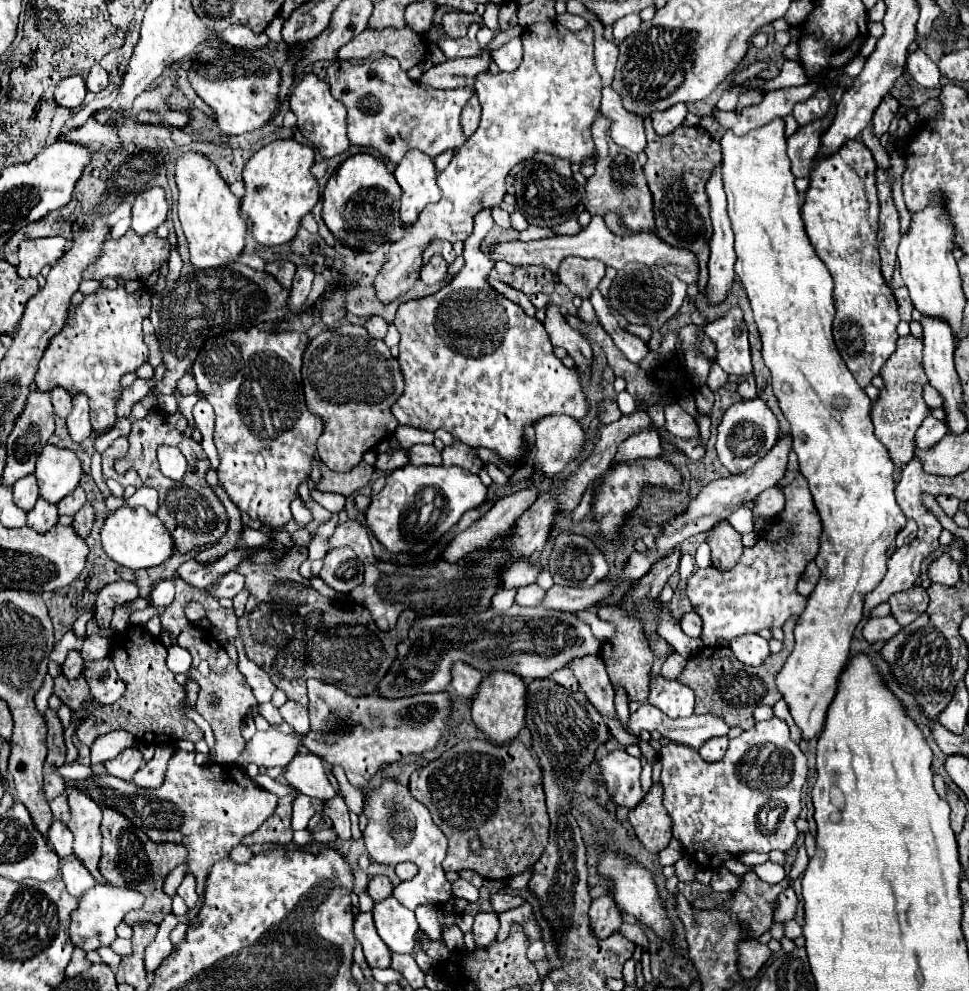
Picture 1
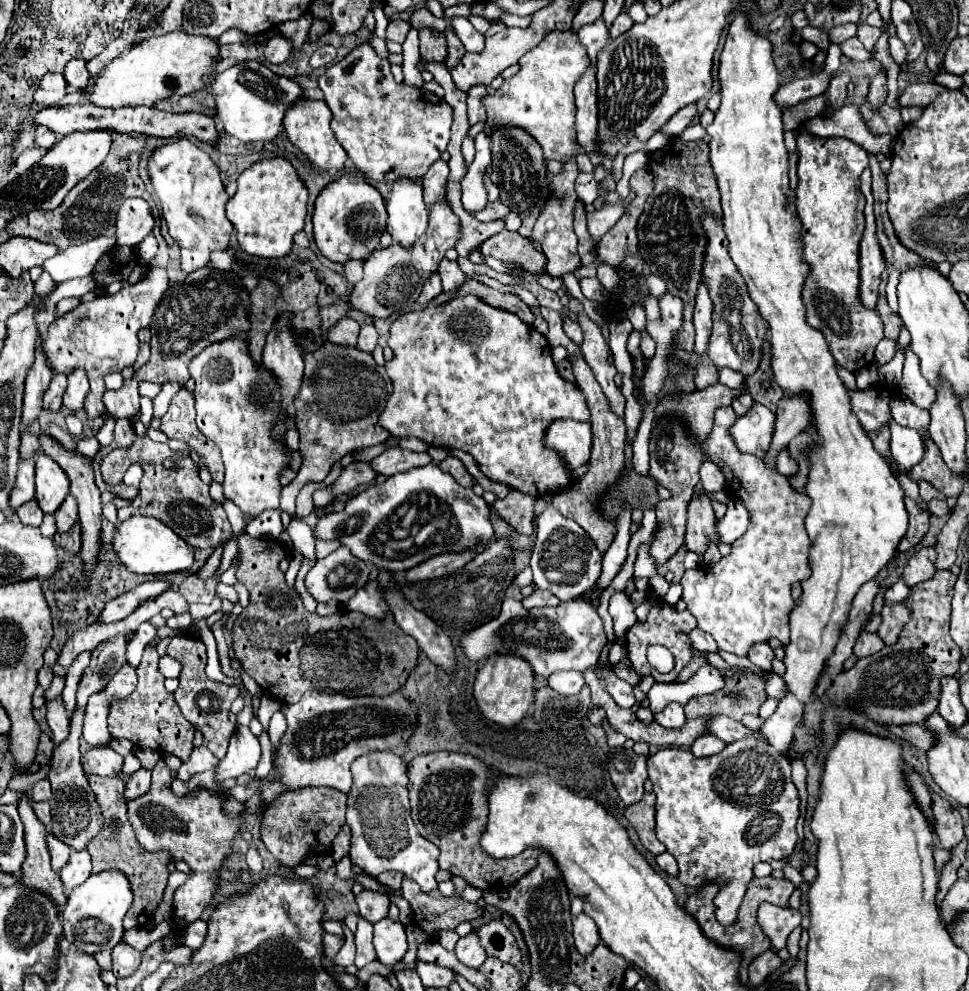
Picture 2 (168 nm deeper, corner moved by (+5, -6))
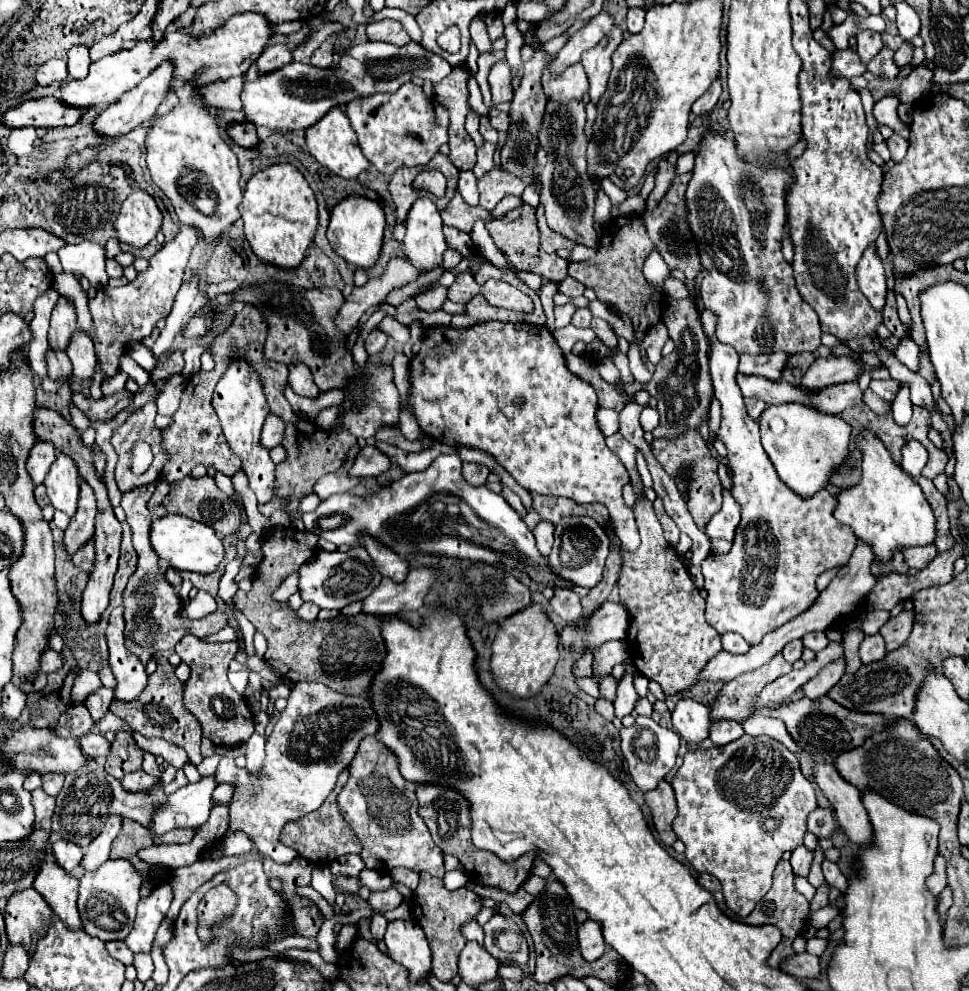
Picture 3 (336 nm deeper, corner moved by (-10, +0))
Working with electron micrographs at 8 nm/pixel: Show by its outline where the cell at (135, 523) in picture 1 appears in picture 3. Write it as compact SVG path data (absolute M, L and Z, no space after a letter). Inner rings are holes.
M165 515L161 519L155 519L151 525L151 545L161 559L167 559L171 563L171 567L179 571L195 571L203 575L213 573L225 557L225 545L217 537L213 527L183 515Z

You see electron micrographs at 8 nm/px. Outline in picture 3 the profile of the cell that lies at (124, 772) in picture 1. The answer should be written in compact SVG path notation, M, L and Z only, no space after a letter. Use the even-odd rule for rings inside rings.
M89 731L89 733L83 735L79 741L81 741L83 753L87 753L87 755L93 757L93 759L105 757L105 755L109 753L109 747L111 747L111 743L109 743L101 733L95 733L95 731Z

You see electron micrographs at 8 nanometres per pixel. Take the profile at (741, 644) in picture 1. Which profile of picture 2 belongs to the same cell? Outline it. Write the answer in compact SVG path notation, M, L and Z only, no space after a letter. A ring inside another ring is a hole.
M768 643L752 645L752 649L748 651L746 657L748 657L756 667L760 667L762 671L770 671L770 669L772 669L772 657L774 657L774 651L770 649Z

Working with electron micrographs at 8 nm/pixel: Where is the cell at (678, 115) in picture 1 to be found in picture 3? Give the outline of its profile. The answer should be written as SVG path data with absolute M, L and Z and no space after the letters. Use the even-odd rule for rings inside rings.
M715 79L715 83L711 83L711 87L707 89L707 93L701 95L701 97L693 103L693 113L695 113L697 117L711 113L711 111L715 109L717 101L719 101L719 95L721 95L721 81Z

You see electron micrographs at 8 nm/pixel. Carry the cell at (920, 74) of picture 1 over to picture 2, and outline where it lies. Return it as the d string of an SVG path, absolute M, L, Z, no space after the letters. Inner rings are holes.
M890 37L890 53L898 65L902 65L906 61L906 47L898 37Z

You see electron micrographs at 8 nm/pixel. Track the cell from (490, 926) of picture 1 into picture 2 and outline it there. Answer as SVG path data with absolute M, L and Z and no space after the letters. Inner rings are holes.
M476 929L458 941L454 953L456 953L456 957L458 957L464 965L474 967L474 969L480 967L480 965L488 959L488 955L484 953L484 947L480 945L480 937L478 937Z

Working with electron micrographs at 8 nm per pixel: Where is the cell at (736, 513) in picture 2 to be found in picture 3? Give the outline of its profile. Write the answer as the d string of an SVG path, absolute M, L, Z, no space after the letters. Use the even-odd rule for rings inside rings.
M725 491L723 493L723 507L705 525L705 535L709 539L727 539L727 541L733 541L735 527L739 525L739 521L741 521L739 503L735 503L735 499L731 497L731 493Z

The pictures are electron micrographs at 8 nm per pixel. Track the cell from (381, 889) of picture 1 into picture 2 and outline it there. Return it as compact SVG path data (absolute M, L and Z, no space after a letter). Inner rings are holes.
M364 889L360 895L356 895L356 903L358 903L360 917L368 919L370 923L376 923L382 917L386 917L388 915L388 907L390 907L388 895L372 891L372 889Z

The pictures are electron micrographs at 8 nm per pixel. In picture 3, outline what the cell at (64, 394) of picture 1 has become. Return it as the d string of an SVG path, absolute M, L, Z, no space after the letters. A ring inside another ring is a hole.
M47 349L45 361L47 361L47 375L51 379L61 379L61 377L71 375L71 361L67 359L65 351L49 351Z

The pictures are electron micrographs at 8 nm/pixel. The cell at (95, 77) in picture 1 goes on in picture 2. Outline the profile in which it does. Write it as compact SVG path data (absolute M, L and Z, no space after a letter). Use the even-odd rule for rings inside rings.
M72 59L66 69L64 69L64 77L68 81L70 87L84 91L84 85L88 85L88 69L86 69L86 61L84 59Z

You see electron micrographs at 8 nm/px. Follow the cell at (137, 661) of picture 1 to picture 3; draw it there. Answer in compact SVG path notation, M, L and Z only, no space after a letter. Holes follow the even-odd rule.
M161 657L157 661L157 671L153 675L149 675L147 685L137 699L133 699L133 701L113 699L113 703L109 705L109 711L113 715L119 715L123 721L127 721L127 725L135 733L141 733L143 737L159 737L159 739L165 739L169 743L175 743L189 753L189 759L193 765L201 763L201 759L203 759L199 753L201 725L197 723L195 715L191 715L185 709L185 705L183 705L183 683L175 677L173 667L169 665L167 657Z

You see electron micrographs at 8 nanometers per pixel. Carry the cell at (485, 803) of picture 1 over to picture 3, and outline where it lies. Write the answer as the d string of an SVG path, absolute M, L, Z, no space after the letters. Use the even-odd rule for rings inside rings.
M421 785L421 787L417 787L417 801L419 801L419 815L425 821L435 845L441 847L443 853L449 853L459 859L469 881L479 883L479 885L487 885L487 887L497 887L507 893L515 893L527 881L535 853L525 853L517 861L505 863L505 861L497 859L497 855L477 849L471 843L469 805L457 791L451 791L447 787L437 787L437 785Z

